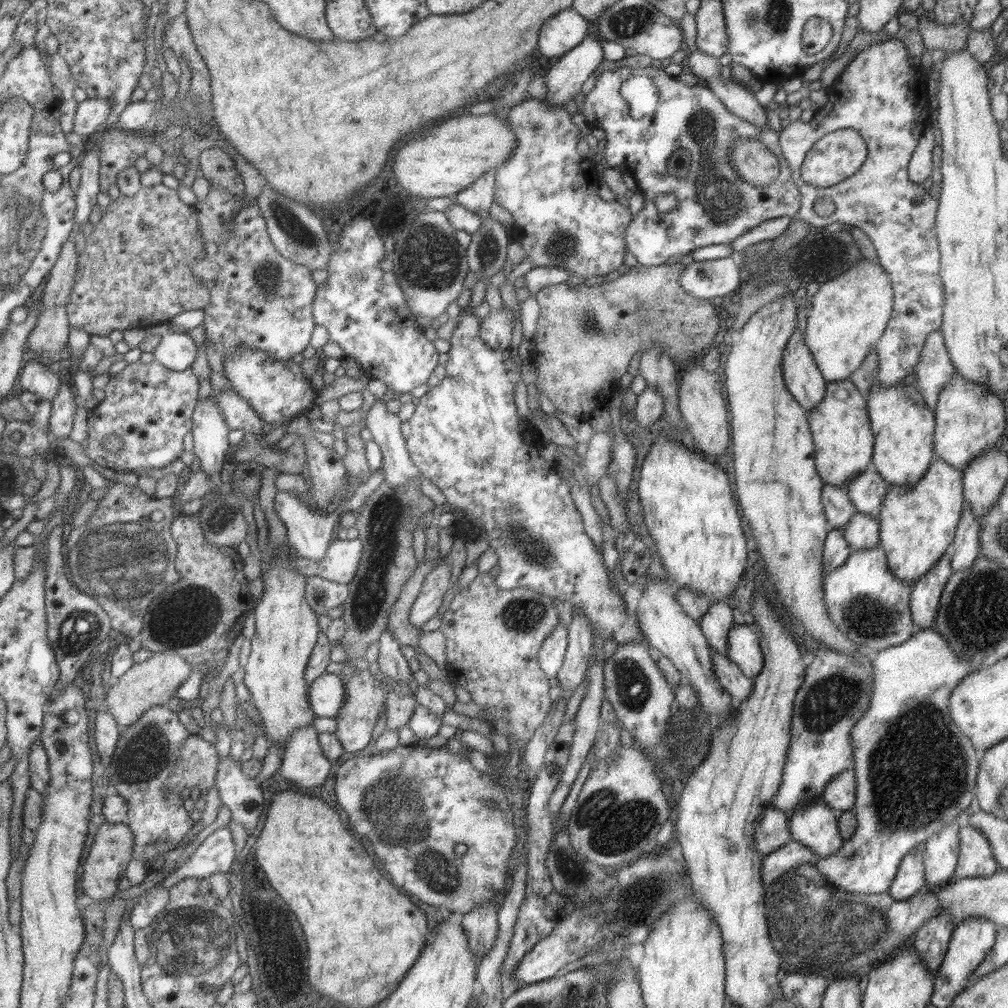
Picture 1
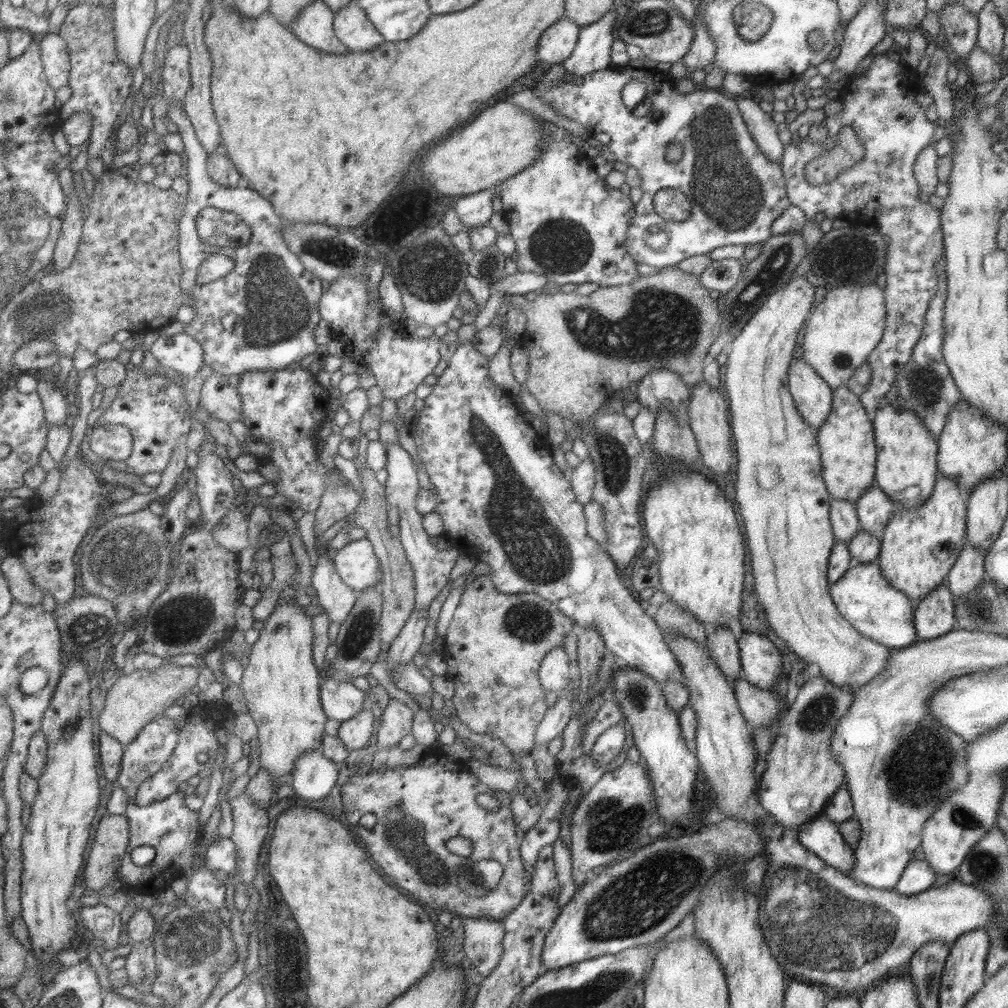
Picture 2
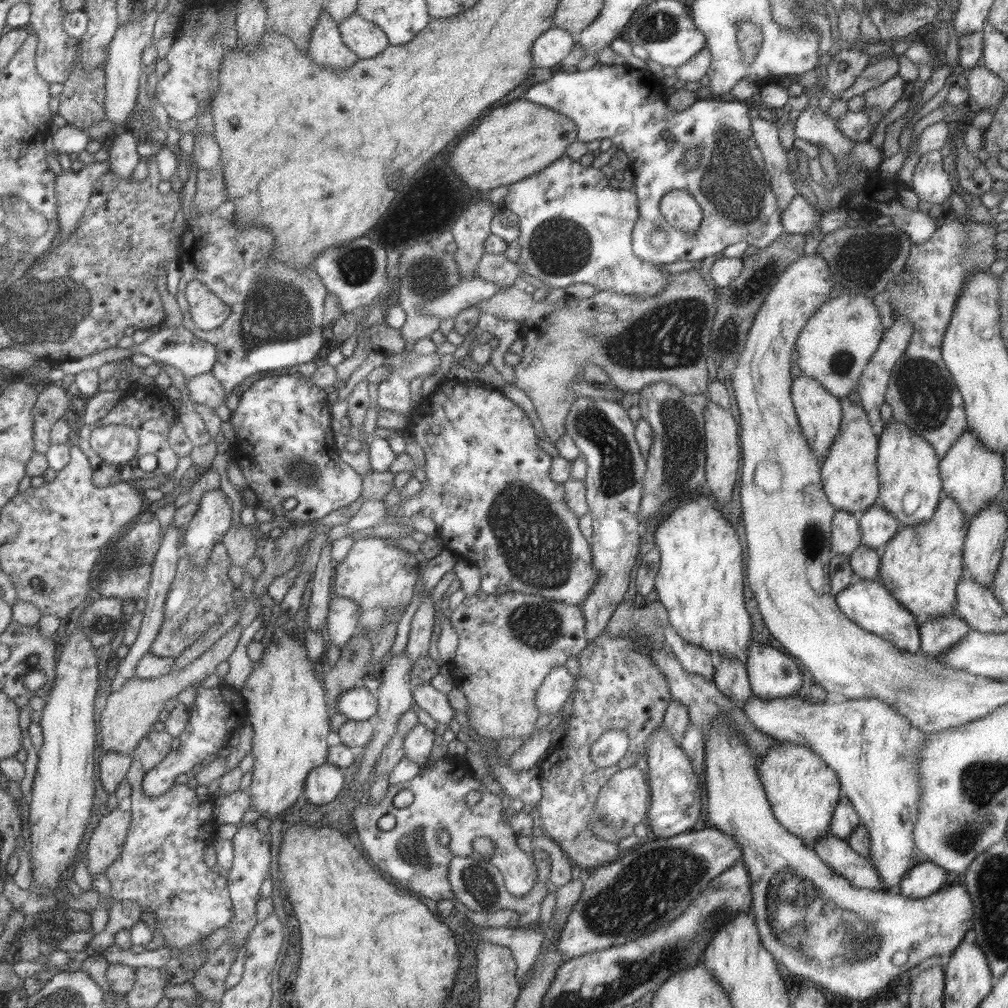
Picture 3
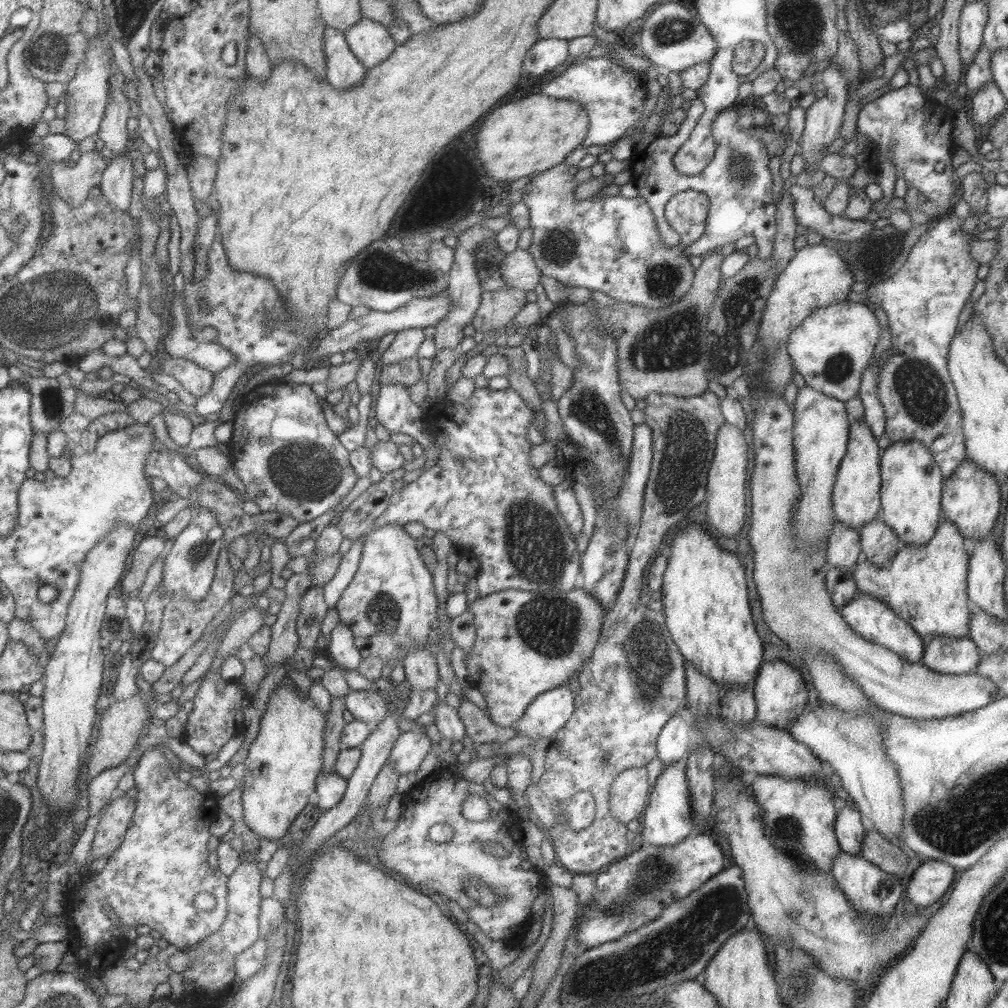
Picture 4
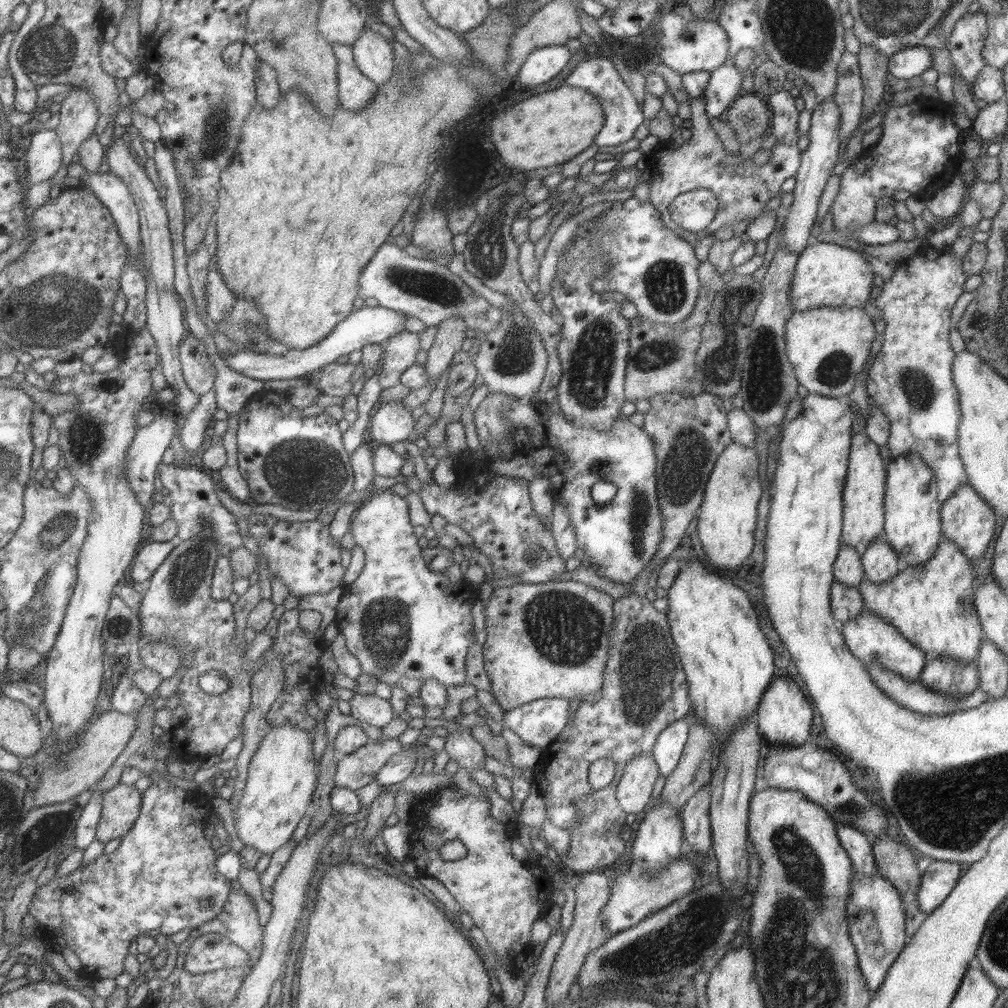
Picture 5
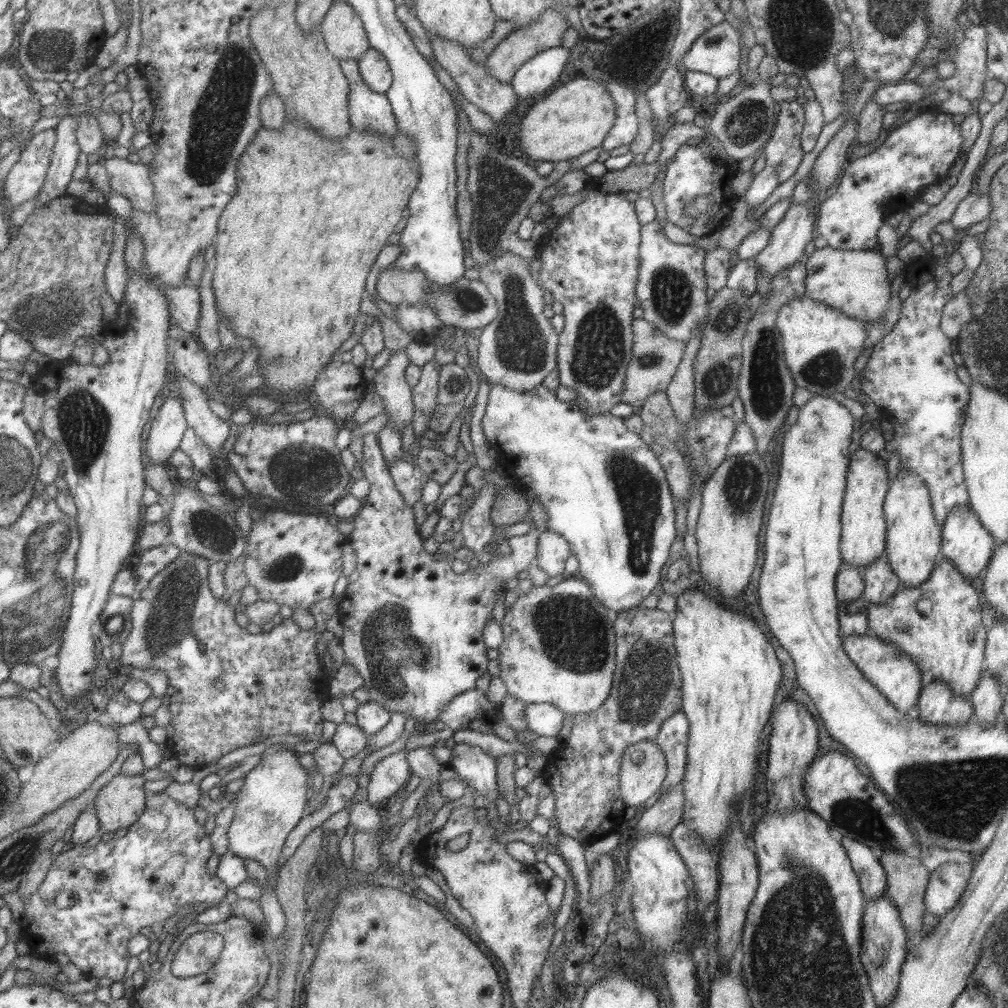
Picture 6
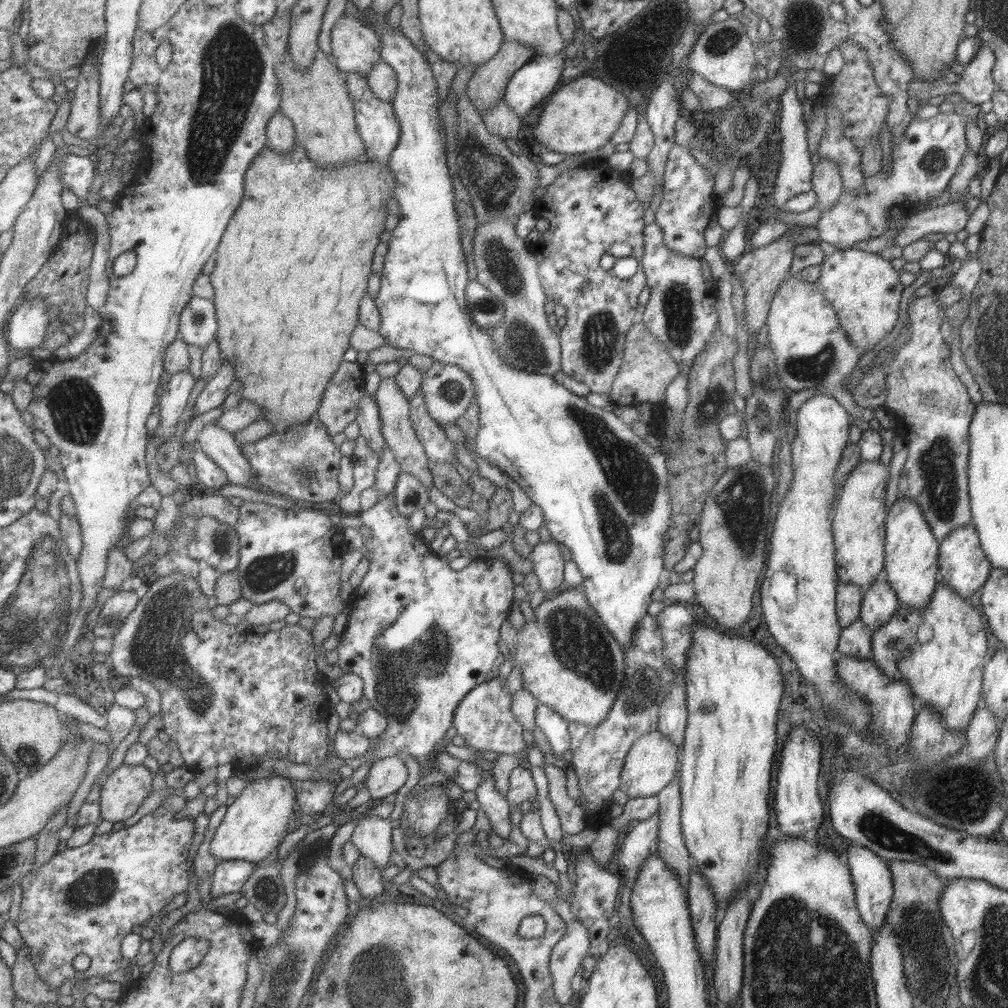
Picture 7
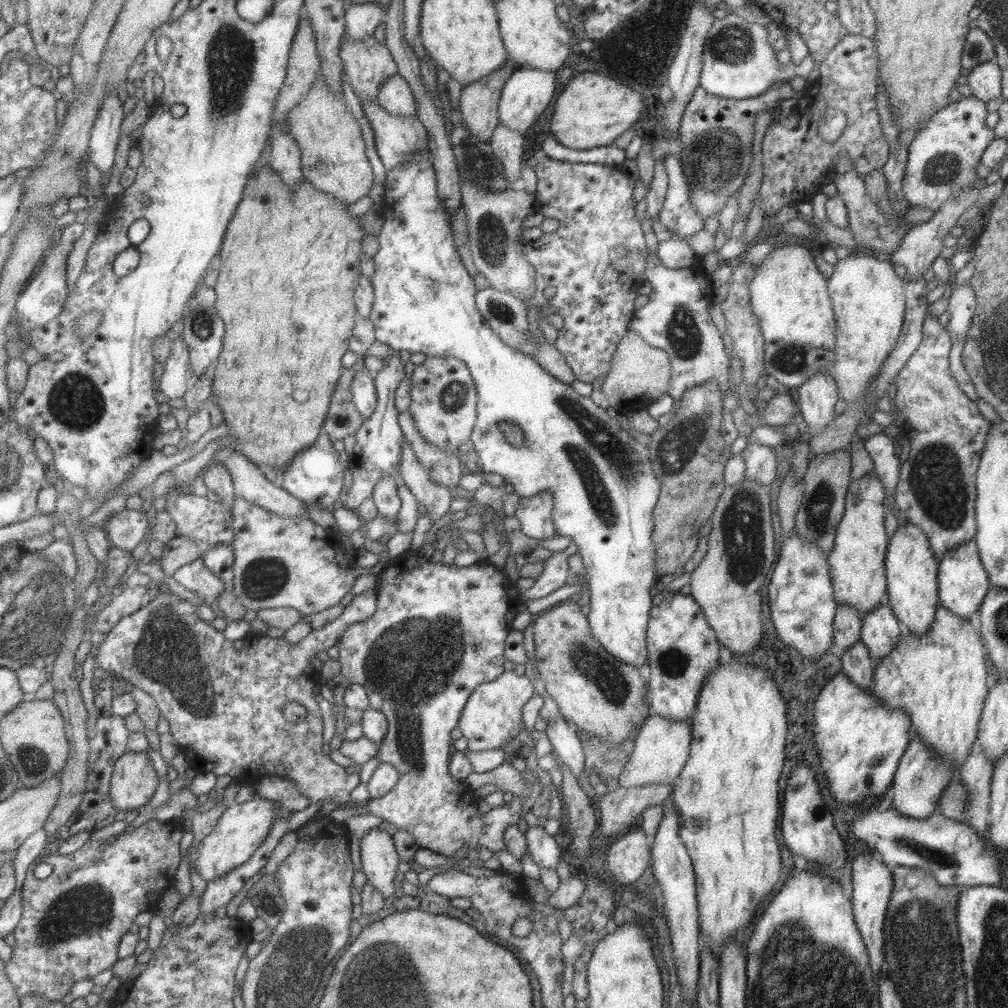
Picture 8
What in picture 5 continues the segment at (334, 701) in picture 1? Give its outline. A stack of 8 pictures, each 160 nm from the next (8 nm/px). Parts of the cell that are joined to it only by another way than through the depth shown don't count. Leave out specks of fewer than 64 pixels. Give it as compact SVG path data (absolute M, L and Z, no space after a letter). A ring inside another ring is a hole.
M354 693L348 703L352 718L366 722L369 726L381 729L393 718L389 701L377 697L374 693Z

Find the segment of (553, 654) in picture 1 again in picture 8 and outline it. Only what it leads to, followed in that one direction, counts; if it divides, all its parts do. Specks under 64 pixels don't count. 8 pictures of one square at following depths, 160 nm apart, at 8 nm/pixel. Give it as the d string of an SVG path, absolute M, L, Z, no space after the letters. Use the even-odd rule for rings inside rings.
M550 696L543 698L538 714L547 722L544 732L550 742L552 752L567 766L573 778L576 781L579 780L585 769L583 769L583 749L575 727L562 717Z

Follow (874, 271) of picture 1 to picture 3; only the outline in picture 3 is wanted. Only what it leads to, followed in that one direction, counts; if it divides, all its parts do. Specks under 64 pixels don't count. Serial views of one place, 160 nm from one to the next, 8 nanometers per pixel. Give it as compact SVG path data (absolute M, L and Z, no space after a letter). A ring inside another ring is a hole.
M841 294L837 298L831 298L827 302L823 302L806 321L805 326L797 335L794 349L798 353L797 364L799 364L799 370L801 370L801 374L813 378L829 394L842 399L847 397L851 388L858 384L857 380L860 378L861 373L863 373L867 362L870 361L873 352L877 349L882 337L883 326L881 326L879 313L873 305L871 298Z

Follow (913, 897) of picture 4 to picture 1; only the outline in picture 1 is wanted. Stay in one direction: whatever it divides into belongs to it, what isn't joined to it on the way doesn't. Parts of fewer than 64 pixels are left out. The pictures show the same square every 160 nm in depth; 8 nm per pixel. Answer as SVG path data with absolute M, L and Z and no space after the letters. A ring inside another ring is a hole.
M912 851L899 861L887 893L893 900L905 900L915 895L923 884L925 881L922 855Z

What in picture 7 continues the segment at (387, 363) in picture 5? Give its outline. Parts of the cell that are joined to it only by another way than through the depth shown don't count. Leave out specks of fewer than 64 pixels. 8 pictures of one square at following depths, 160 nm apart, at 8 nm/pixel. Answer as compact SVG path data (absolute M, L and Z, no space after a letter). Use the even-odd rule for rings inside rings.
M383 378L379 381L374 394L374 401L380 418L381 437L384 439L386 447L393 451L400 470L417 477L422 482L422 485L429 490L432 484L432 476L426 465L428 458L424 453L423 446L415 437L413 426L411 426L411 419L409 418L410 401L398 389L394 378Z

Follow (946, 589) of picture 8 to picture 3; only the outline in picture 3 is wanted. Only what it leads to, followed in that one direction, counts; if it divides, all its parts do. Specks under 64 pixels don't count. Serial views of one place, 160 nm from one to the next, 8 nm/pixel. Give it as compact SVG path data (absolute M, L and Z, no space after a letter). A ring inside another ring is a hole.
M968 430L963 432L938 460L938 473L943 494L954 498L963 511L964 518L970 519L978 510L995 502L995 494L1003 486L1003 456L987 450L979 442L979 438Z

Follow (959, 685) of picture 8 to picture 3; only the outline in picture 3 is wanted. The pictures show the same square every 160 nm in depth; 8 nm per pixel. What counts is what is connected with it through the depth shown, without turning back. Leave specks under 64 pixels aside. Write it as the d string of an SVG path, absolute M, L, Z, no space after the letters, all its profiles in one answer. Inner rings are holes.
M942 494L933 514L921 524L902 525L899 530L884 544L883 550L877 552L875 549L865 545L859 545L851 554L851 572L856 579L875 580L887 587L893 598L896 598L915 619L928 619L929 617L942 617L954 612L955 585L959 582L964 572L962 563L962 548L967 525L963 511L956 504L955 499Z

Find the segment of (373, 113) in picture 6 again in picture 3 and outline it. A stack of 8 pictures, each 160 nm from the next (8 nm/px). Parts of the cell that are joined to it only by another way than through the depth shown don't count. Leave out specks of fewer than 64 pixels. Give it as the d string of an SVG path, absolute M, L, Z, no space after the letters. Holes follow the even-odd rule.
M323 10L312 26L306 53L315 64L335 70L346 69L357 60L355 53L343 44L337 23Z

